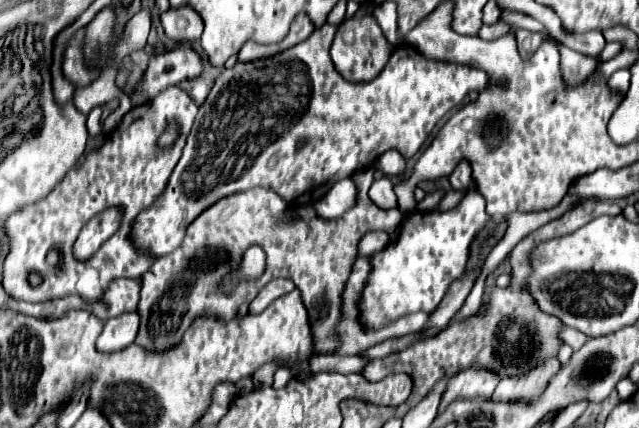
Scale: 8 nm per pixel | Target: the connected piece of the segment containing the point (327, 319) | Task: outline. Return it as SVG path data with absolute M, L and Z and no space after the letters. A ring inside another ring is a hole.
M367 169L367 171L361 171L359 175L353 175L353 179L357 183L357 189L359 189L357 203L345 215L341 215L339 219L317 219L313 207L297 207L295 209L297 215L299 215L297 221L293 221L293 223L277 223L277 219L281 221L283 215L287 211L291 211L291 209L279 195L275 195L273 191L267 191L263 187L255 187L255 189L249 189L249 191L243 191L243 193L235 193L235 195L223 197L221 201L213 203L211 209L203 211L203 215L199 215L195 219L195 223L191 223L191 227L187 229L187 237L185 237L183 245L177 251L173 251L171 255L165 255L161 259L157 259L153 263L153 267L143 275L143 289L141 289L141 299L139 299L139 307L137 307L137 313L141 317L141 327L139 327L135 343L139 347L147 349L147 351L153 351L153 353L169 351L171 347L181 343L183 333L191 327L191 323L197 317L203 317L203 315L209 313L209 315L213 315L219 321L231 321L237 315L237 309L243 303L249 303L261 291L261 287L265 287L271 279L289 277L289 279L293 279L295 287L301 289L301 295L305 299L305 307L307 307L307 311L311 315L311 329L315 331L313 353L315 351L319 351L319 353L331 351L333 349L333 323L335 323L335 319L339 315L343 285L345 285L345 281L349 277L349 271L351 271L351 265L353 265L353 261L357 257L357 243L359 243L359 239L363 237L363 233L377 231L377 229L391 233L399 225L399 219L401 219L401 211L399 209L379 209L367 197L367 191L369 191L369 187L373 183L373 175L375 175L373 169ZM249 245L261 245L265 249L265 273L259 279L251 281L251 283L249 281L239 283L235 287L235 291L231 291L231 293L221 293L217 289L219 279L223 277L223 273L227 273L229 269L233 269L239 263L241 253Z

